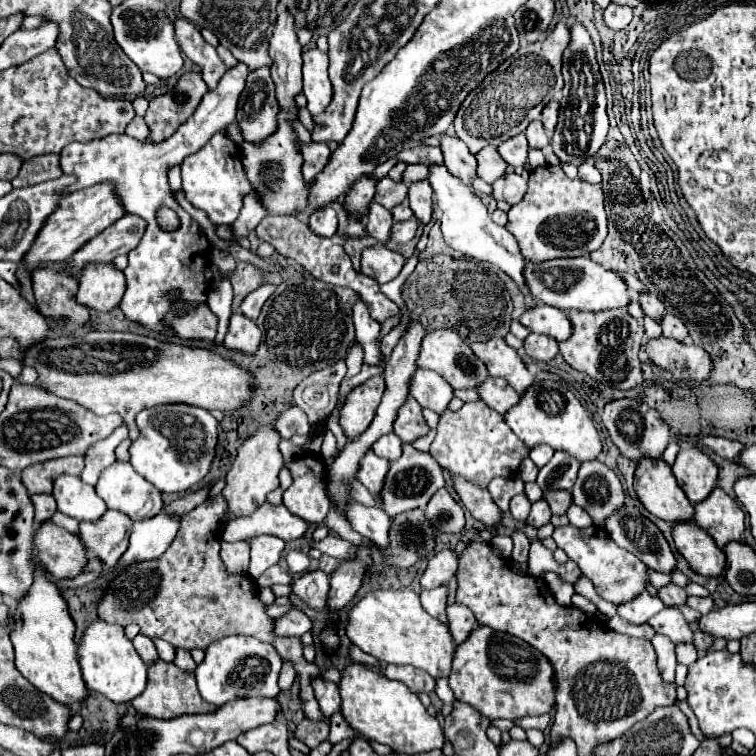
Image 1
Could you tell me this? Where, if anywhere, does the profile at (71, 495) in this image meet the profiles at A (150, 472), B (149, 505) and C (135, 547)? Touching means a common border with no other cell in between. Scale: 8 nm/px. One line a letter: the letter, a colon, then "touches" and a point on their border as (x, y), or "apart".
A: apart
B: touches (100, 497)
C: apart

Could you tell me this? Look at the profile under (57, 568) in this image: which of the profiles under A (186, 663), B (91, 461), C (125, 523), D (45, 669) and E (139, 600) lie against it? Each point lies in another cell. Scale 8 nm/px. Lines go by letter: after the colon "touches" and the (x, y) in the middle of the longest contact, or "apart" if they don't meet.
A: apart
B: apart
C: touches (82, 544)
D: touches (43, 569)
E: apart

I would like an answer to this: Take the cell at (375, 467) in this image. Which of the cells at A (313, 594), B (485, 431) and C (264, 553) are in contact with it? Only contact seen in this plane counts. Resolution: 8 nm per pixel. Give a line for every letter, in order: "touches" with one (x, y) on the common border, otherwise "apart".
A: apart
B: apart
C: apart

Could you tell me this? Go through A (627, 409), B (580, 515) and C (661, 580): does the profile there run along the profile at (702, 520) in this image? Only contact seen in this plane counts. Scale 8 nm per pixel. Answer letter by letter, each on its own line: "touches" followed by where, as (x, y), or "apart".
A: apart
B: apart
C: apart

